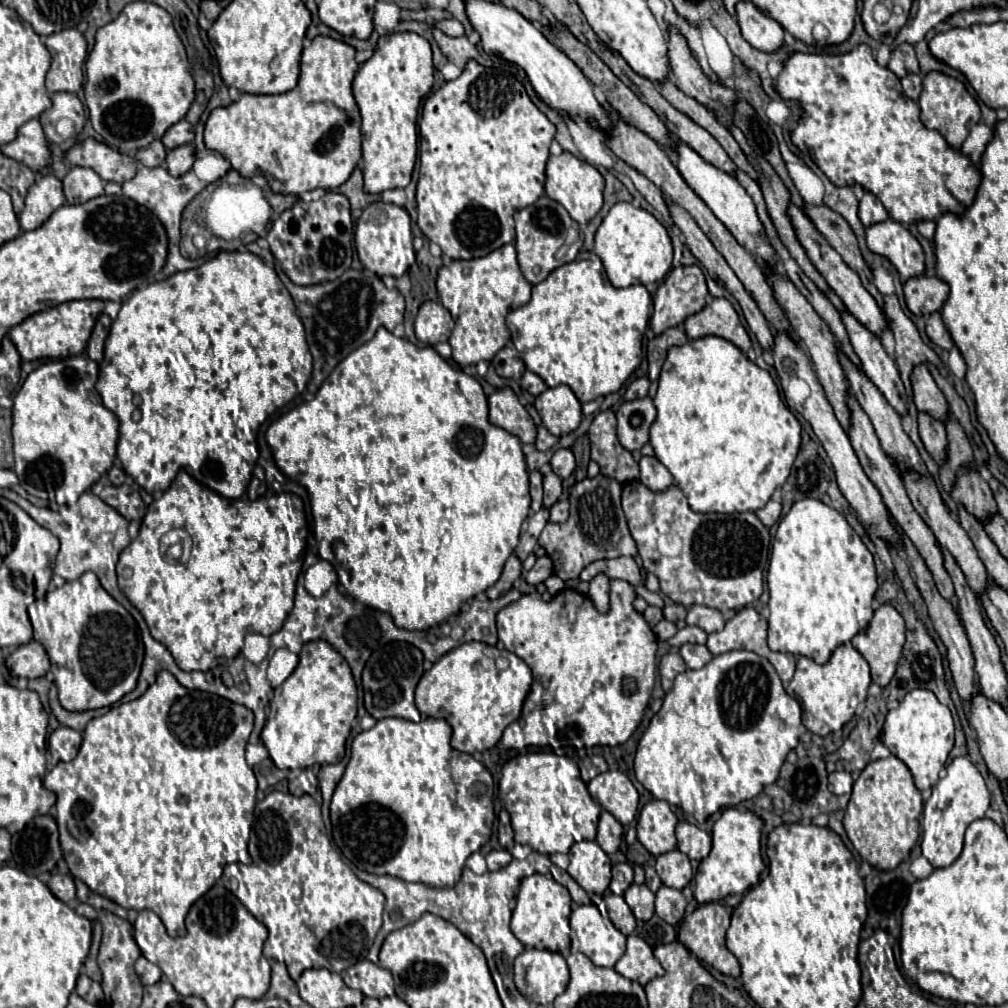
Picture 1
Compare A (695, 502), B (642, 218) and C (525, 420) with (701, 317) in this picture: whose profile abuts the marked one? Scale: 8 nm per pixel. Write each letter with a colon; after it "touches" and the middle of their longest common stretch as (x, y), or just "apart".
A: touches (720, 337)
B: apart
C: apart

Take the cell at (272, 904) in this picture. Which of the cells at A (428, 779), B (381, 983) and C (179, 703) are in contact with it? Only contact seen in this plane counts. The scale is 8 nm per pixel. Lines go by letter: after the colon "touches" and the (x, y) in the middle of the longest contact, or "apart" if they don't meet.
A: touches (339, 850)
B: touches (354, 964)
C: touches (248, 846)

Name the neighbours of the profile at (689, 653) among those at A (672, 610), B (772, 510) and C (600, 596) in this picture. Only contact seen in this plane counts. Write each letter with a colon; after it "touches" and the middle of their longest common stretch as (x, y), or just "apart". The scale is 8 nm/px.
A: apart
B: apart
C: apart

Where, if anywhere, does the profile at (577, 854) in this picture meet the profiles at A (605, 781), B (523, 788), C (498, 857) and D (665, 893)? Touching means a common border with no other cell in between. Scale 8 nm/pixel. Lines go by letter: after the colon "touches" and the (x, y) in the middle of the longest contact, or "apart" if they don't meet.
A: apart
B: touches (579, 841)
C: apart
D: apart

